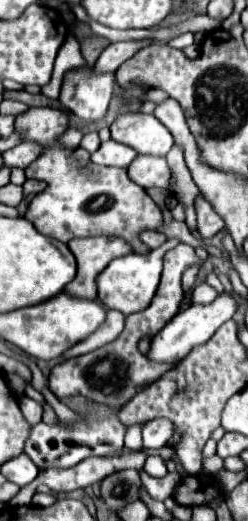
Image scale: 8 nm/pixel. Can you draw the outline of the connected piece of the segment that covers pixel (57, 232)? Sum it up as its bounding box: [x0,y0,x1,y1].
[16,108,163,254]

